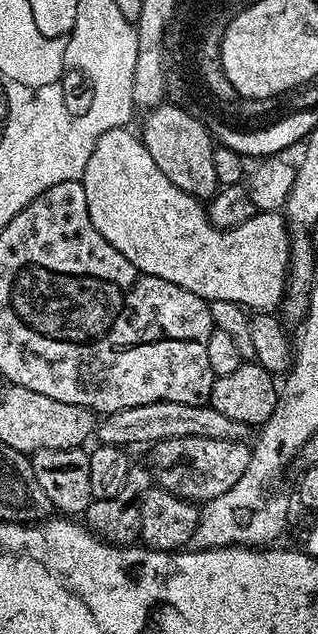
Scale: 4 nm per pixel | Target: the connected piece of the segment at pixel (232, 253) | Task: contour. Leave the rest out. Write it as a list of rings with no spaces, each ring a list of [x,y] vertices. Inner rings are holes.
[[[127,127],[105,131],[105,135],[97,139],[89,163],[85,163],[81,180],[93,227],[145,275],[157,275],[157,279],[177,283],[177,287],[193,291],[193,295],[208,303],[229,299],[229,303],[242,305],[248,311],[278,310],[287,288],[287,264],[291,254],[291,237],[284,214],[259,211],[253,219],[232,229],[213,227],[204,202],[169,183],[169,178],[153,163],[153,155],[149,155],[142,140],[131,131]]]

